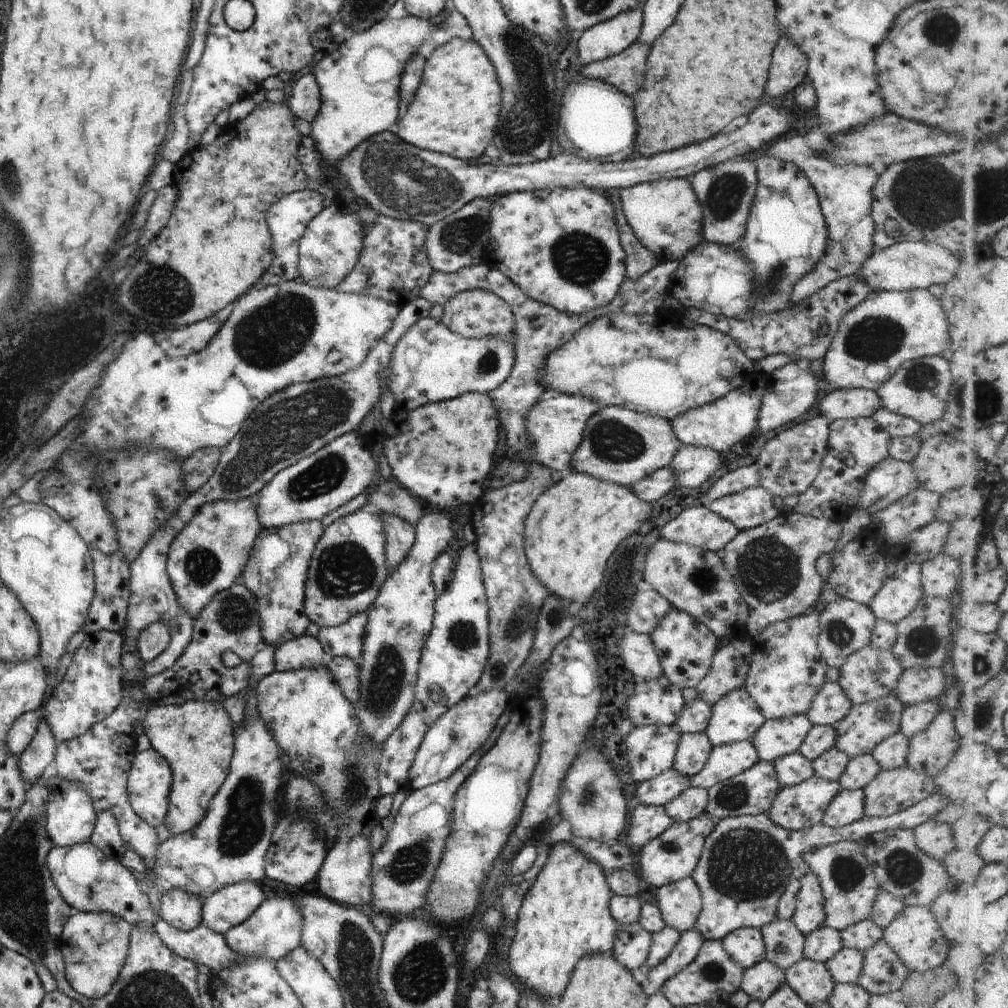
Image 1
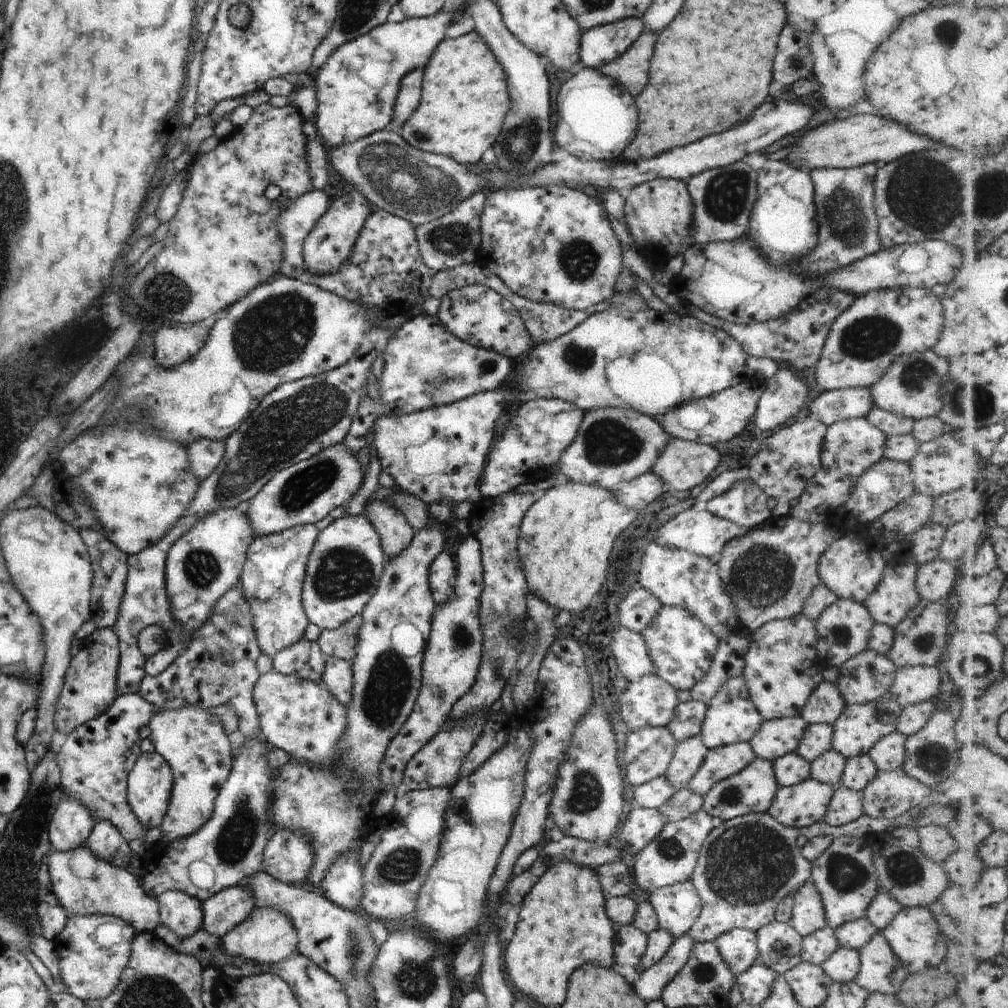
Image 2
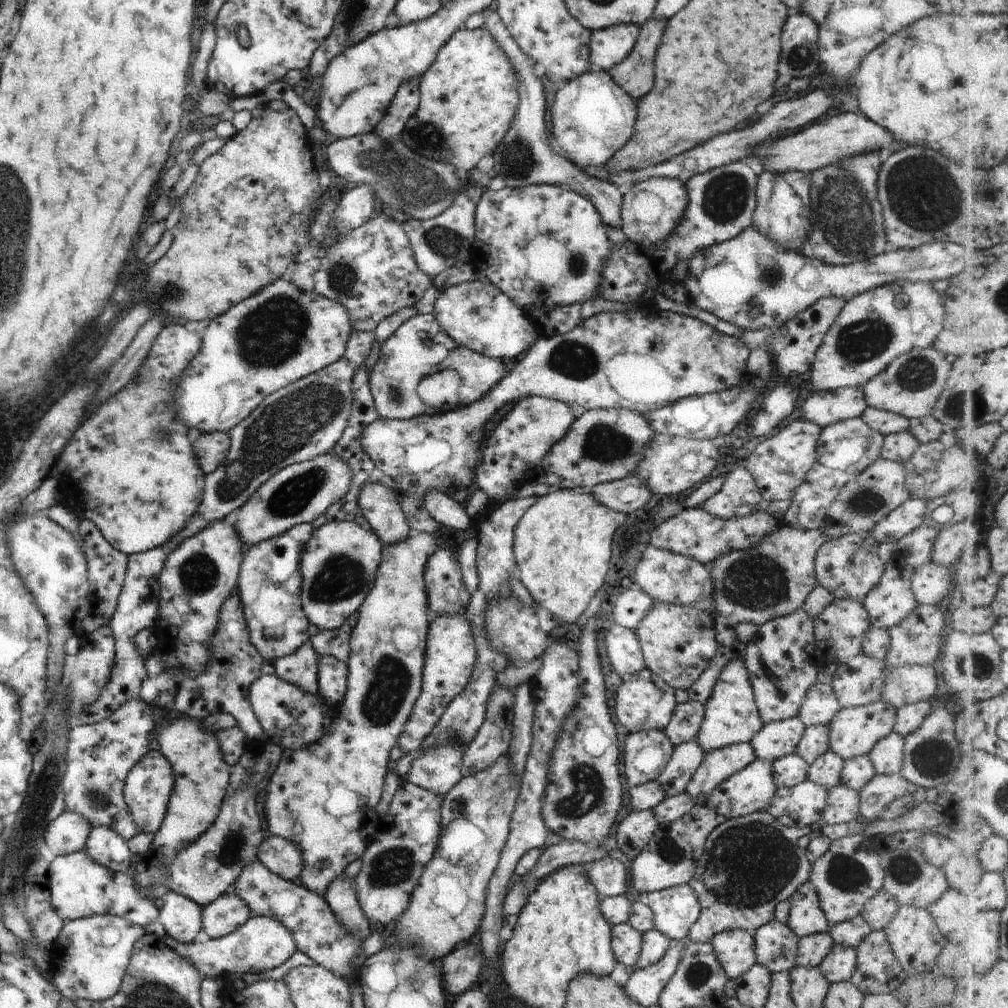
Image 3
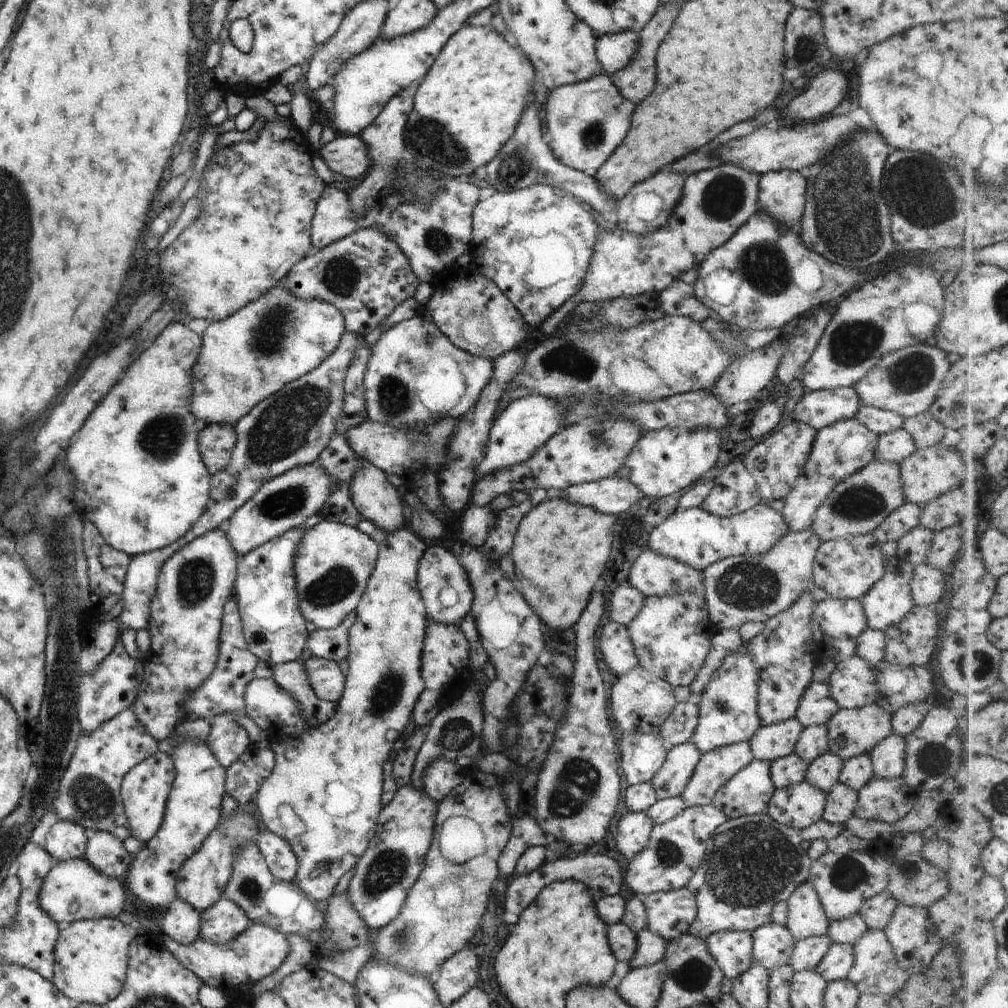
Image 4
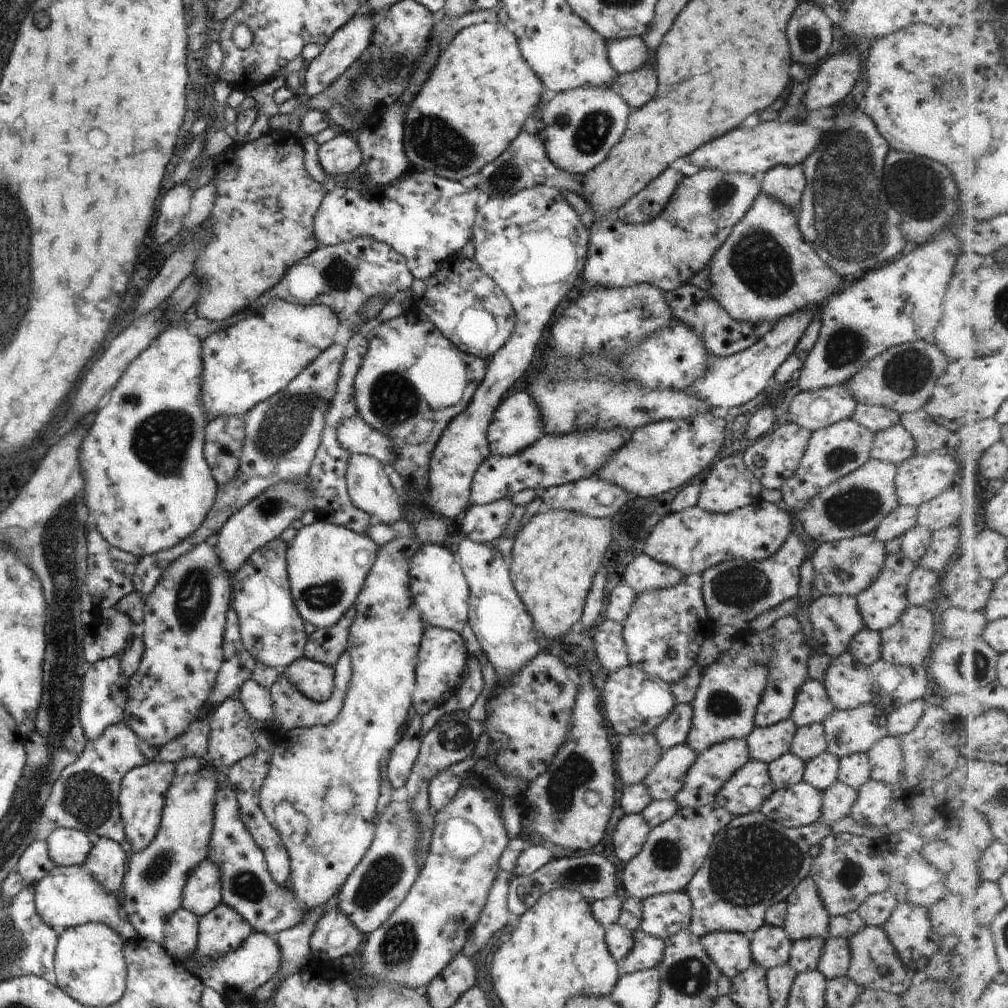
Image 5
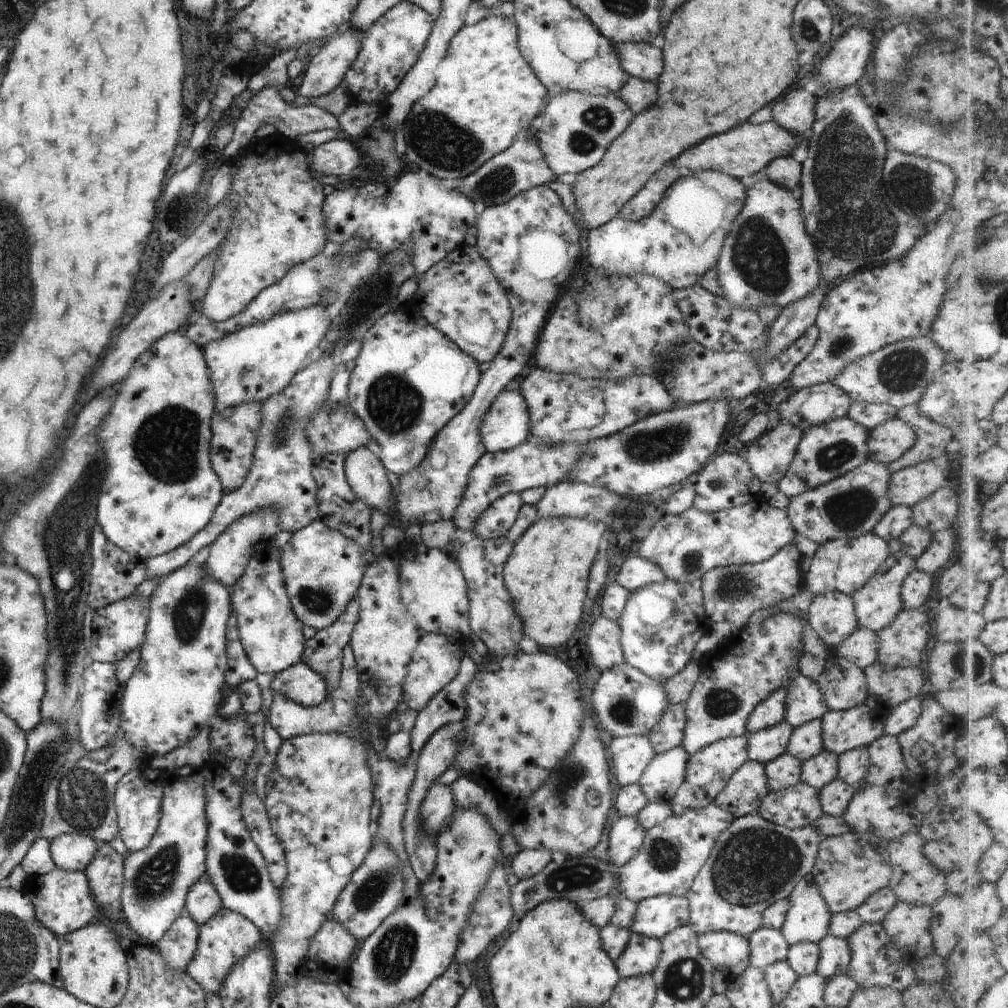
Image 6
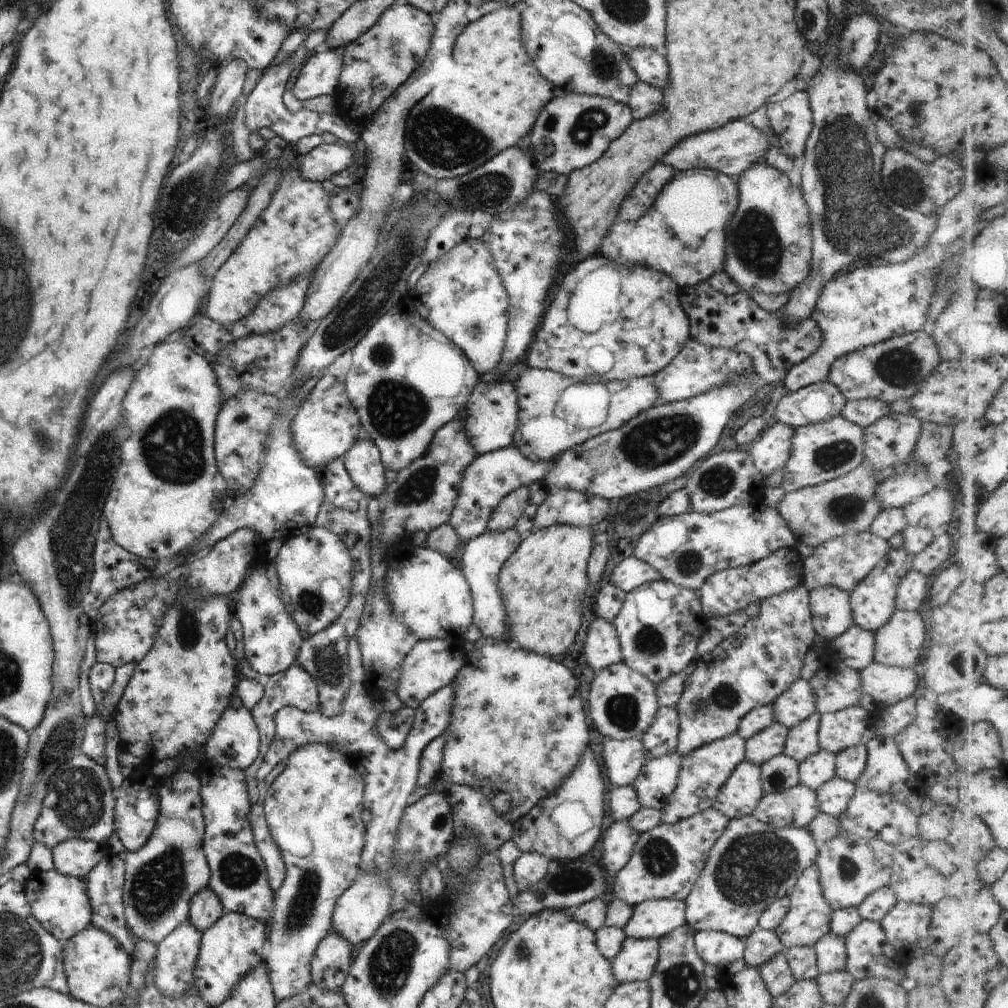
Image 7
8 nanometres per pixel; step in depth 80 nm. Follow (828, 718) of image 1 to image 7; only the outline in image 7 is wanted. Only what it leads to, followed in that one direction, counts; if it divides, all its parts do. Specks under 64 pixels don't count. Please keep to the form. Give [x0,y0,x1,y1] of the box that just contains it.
[772,678,818,729]

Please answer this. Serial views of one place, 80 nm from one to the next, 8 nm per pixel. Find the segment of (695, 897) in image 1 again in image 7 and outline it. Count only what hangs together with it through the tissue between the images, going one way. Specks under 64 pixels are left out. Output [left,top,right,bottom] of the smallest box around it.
[622,899,687,941]

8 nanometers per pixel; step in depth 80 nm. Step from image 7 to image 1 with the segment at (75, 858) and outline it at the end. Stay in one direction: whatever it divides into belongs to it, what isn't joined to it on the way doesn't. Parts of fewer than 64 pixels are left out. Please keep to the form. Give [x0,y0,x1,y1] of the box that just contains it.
[44,775,97,847]

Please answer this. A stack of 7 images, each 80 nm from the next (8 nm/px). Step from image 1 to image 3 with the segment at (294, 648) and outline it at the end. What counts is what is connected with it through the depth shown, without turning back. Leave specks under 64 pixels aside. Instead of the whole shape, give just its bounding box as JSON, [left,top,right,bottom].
[273,642,319,696]

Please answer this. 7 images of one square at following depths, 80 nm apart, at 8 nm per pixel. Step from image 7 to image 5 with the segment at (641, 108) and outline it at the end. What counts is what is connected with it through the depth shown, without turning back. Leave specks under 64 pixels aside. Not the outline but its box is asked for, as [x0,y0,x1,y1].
[611,65,657,109]

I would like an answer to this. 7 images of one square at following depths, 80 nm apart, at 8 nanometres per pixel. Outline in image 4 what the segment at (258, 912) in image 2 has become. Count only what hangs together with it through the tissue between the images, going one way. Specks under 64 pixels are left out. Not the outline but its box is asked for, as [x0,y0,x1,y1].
[163,922,290,990]

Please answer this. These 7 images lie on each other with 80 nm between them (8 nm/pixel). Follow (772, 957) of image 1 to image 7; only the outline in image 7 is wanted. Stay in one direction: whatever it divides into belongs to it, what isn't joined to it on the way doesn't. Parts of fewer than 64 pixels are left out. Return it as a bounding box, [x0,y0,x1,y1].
[743,928,784,969]

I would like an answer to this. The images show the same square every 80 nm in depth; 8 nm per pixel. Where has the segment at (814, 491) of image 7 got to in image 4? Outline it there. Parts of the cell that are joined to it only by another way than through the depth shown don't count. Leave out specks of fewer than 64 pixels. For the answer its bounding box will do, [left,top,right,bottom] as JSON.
[808,458,905,543]

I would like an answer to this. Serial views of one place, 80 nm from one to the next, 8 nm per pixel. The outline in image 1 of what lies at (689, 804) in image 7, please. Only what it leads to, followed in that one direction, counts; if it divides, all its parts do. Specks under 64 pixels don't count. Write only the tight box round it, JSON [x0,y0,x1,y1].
[692,740,759,789]

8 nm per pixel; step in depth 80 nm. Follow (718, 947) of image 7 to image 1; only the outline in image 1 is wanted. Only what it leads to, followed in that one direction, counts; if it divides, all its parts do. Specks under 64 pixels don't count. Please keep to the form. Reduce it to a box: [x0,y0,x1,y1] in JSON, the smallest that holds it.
[722,927,766,971]

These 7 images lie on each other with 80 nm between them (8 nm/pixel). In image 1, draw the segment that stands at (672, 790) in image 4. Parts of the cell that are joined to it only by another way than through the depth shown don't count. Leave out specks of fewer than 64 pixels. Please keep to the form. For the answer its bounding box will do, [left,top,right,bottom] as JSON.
[673,732,713,777]

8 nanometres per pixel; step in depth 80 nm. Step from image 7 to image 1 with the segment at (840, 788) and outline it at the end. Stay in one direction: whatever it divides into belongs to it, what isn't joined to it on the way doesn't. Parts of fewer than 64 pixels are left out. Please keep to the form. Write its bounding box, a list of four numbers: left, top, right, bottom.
[822,789,864,829]

